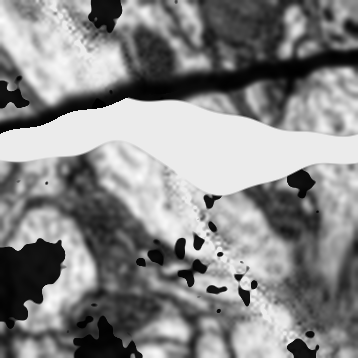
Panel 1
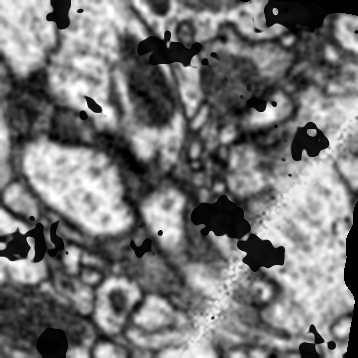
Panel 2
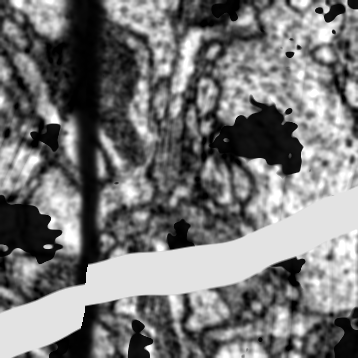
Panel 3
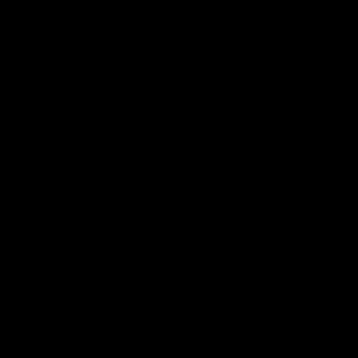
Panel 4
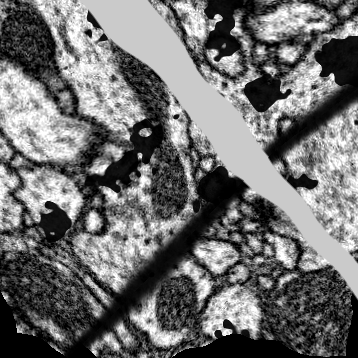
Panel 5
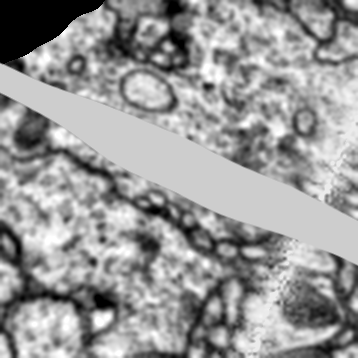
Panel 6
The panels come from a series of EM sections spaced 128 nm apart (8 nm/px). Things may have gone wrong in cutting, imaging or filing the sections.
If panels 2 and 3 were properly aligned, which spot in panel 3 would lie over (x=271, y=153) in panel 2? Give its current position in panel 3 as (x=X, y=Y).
(x=268, y=73)

